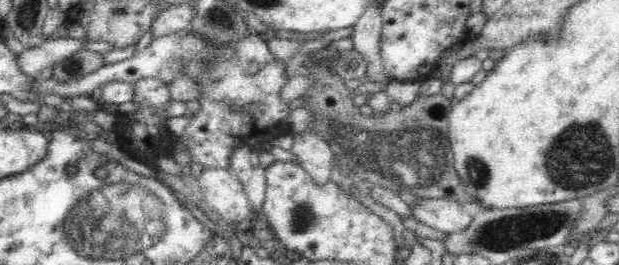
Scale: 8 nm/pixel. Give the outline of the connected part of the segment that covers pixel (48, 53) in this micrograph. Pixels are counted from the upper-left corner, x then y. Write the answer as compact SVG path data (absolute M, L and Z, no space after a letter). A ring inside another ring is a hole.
M58 38L49 41L45 39L36 47L24 48L16 59L20 74L36 78L44 69L52 68L57 61L80 51L82 45L82 40Z

